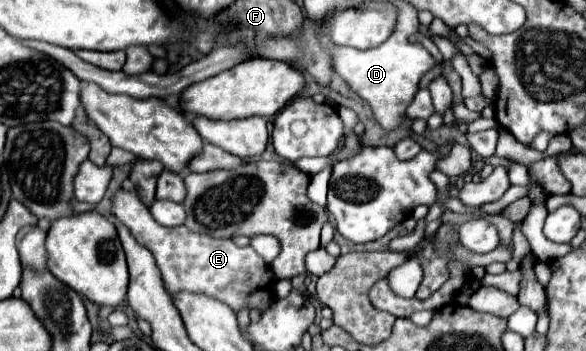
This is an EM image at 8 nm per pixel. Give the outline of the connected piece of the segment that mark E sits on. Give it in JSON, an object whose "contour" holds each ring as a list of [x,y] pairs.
{"contour":[[[117,189],[111,197],[111,213],[131,231],[137,243],[153,253],[165,287],[171,295],[177,291],[211,295],[227,303],[233,311],[239,311],[241,307],[259,307],[261,311],[265,311],[271,305],[277,279],[271,267],[255,253],[253,247],[237,247],[233,239],[215,239],[209,235],[193,233],[185,225],[159,225],[153,219],[151,211],[139,201],[135,191]]]}

